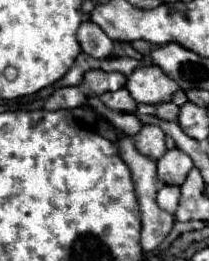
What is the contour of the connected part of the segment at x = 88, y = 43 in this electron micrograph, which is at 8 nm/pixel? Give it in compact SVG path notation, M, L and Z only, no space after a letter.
M83 21L77 29L77 41L83 49L83 53L95 57L95 59L107 59L113 51L113 41L95 25L93 21Z

